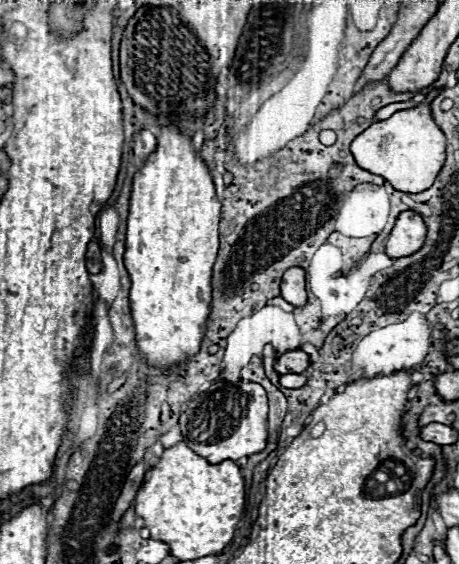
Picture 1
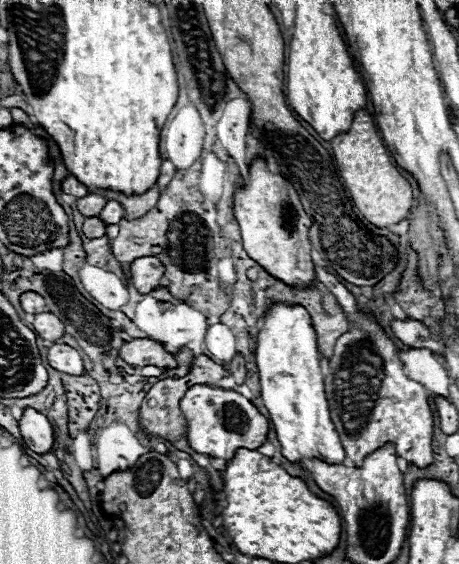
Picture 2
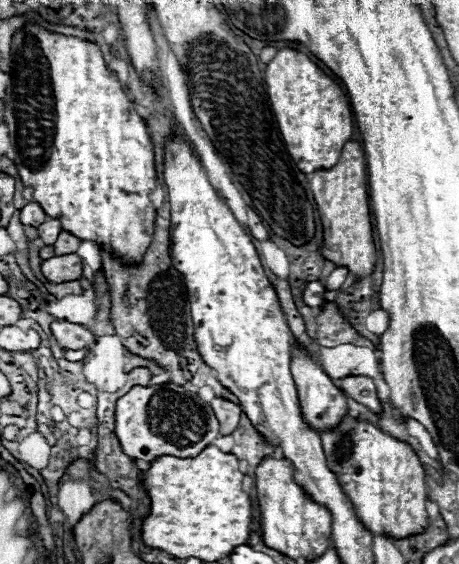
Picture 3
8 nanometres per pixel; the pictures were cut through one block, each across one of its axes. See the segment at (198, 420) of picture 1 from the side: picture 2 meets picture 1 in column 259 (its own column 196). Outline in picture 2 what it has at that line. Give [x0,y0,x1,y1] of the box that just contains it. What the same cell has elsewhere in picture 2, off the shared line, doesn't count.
[180,384,268,458]

